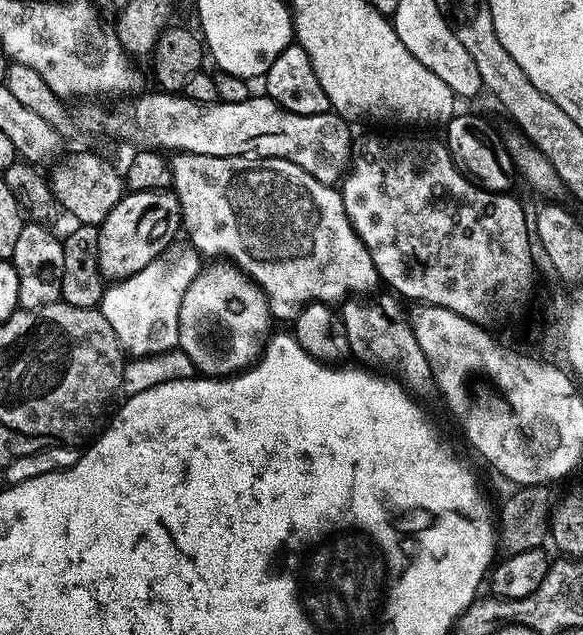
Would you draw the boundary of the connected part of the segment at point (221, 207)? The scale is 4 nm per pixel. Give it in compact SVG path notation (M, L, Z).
M180 152L170 160L170 174L178 205L186 204L186 212L180 217L181 227L190 231L189 243L199 253L213 256L210 258L221 257L222 228L238 228L234 236L242 236L242 240L254 248L254 260L266 256L266 260L298 264L298 288L302 288L302 296L316 297L317 303L338 306L347 297L362 298L365 292L379 287L378 271L364 242L350 224L341 191L337 187L329 188L326 180L312 178L312 174L290 160L267 156L197 156Z

